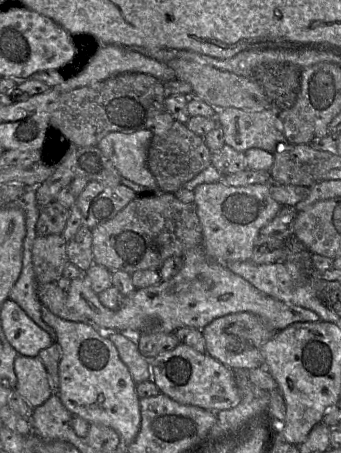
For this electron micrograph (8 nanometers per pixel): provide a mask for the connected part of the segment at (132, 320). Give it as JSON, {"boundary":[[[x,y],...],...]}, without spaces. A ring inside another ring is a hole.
{"boundary":[[[202,245],[188,250],[183,260],[183,267],[176,275],[124,296],[117,310],[109,309],[100,302],[98,294],[91,288],[90,280],[82,273],[71,280],[67,290],[67,307],[86,316],[95,326],[115,330],[136,342],[141,334],[172,333],[184,327],[202,330],[214,319],[238,312],[256,315],[275,331],[281,331],[294,323],[321,321],[320,316],[311,310],[279,301],[261,292],[223,264],[210,259]]]}

